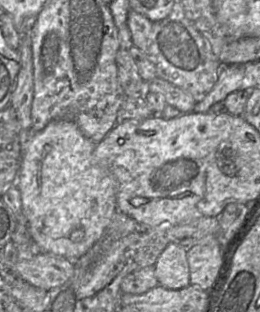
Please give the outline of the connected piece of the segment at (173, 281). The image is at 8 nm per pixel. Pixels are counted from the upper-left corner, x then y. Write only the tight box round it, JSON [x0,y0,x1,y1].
[155,243,190,290]

